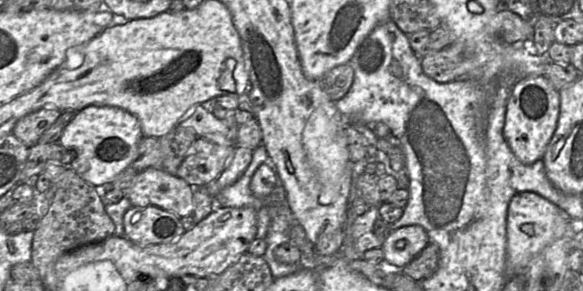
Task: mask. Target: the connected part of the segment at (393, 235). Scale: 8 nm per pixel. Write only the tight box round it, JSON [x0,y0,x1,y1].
[381,225,429,270]

